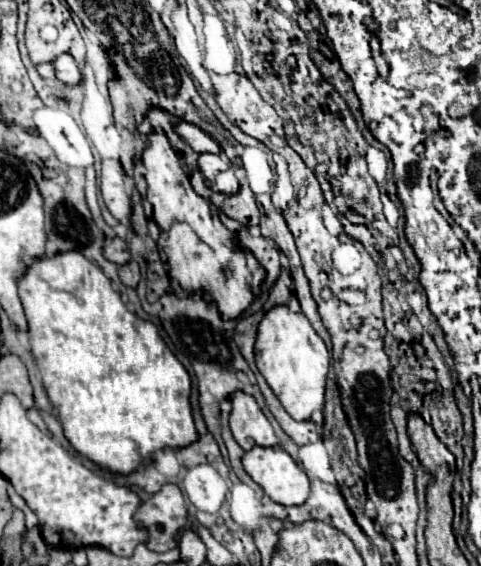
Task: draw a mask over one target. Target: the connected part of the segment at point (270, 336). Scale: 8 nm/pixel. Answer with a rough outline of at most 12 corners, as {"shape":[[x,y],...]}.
{"shape":[[302,312],[258,324],[260,374],[292,418],[324,408],[330,354]]}

